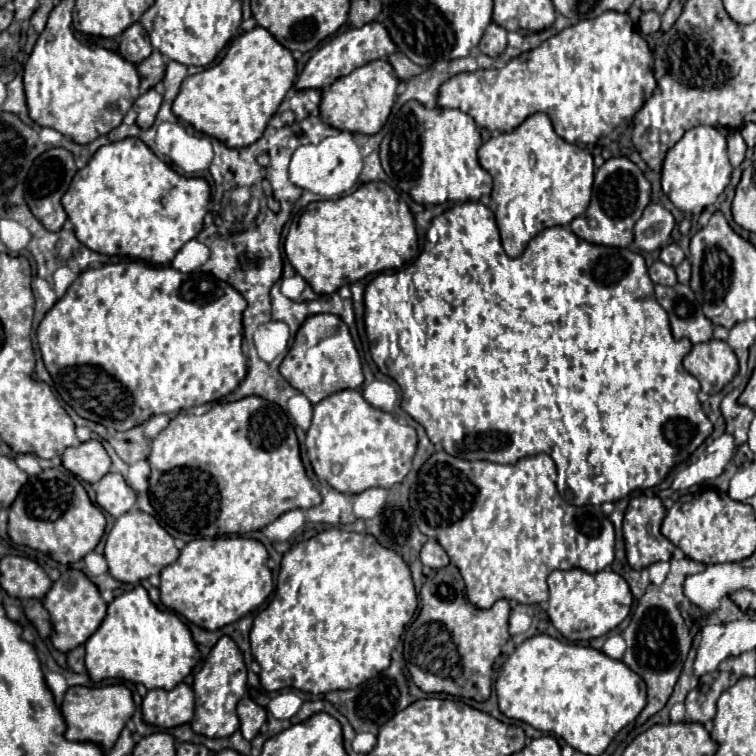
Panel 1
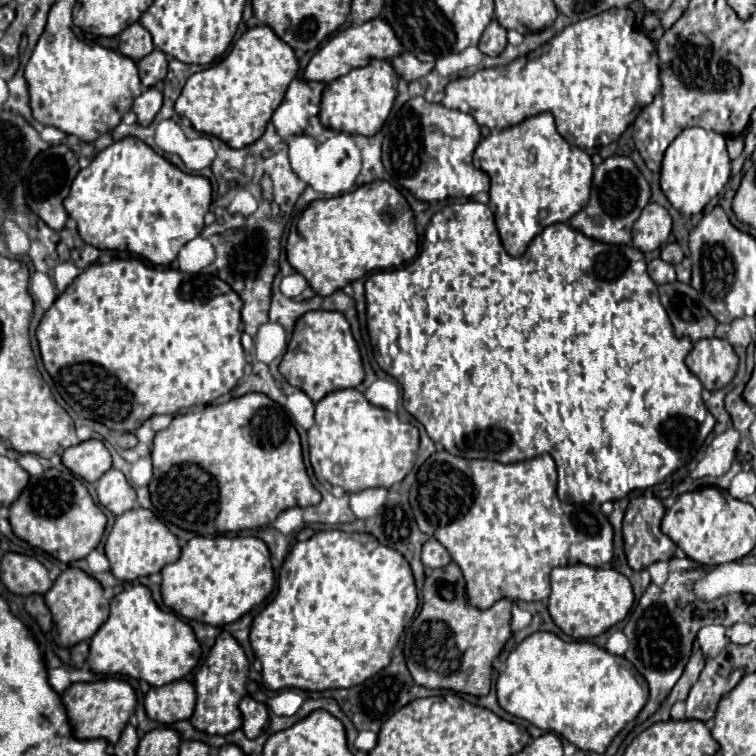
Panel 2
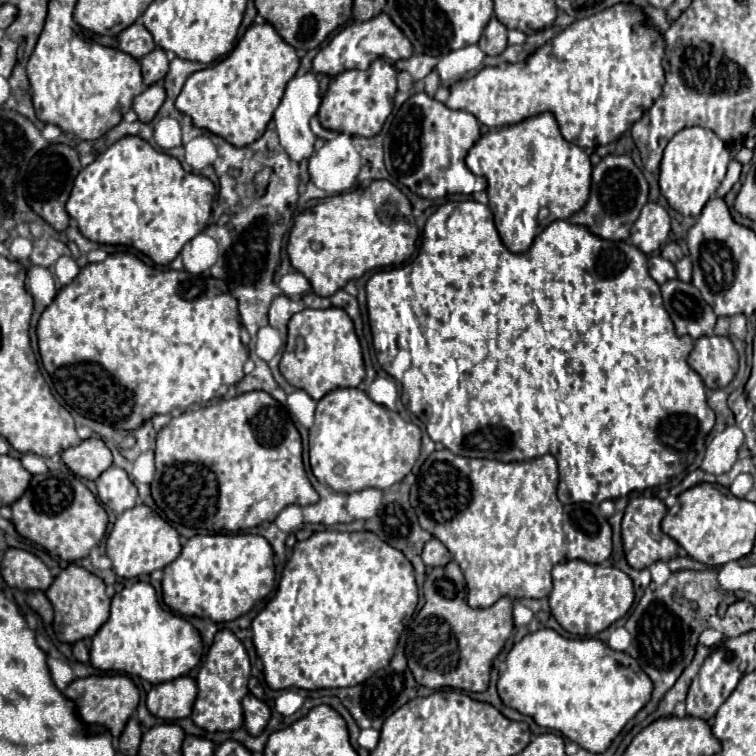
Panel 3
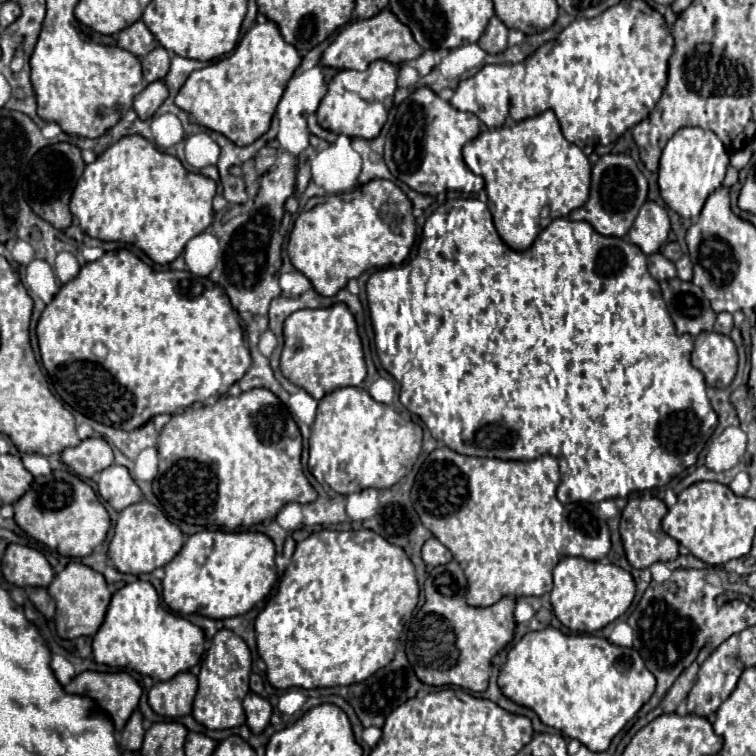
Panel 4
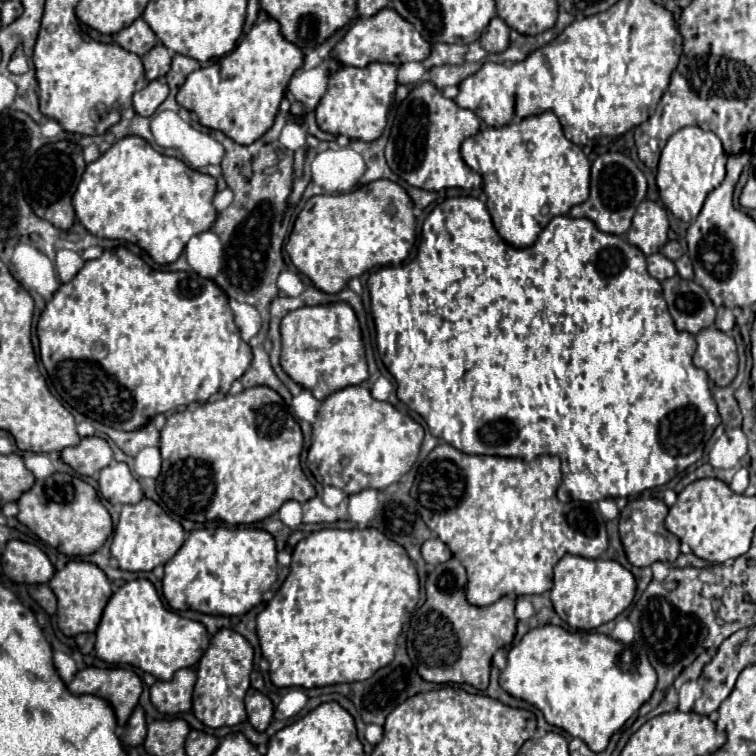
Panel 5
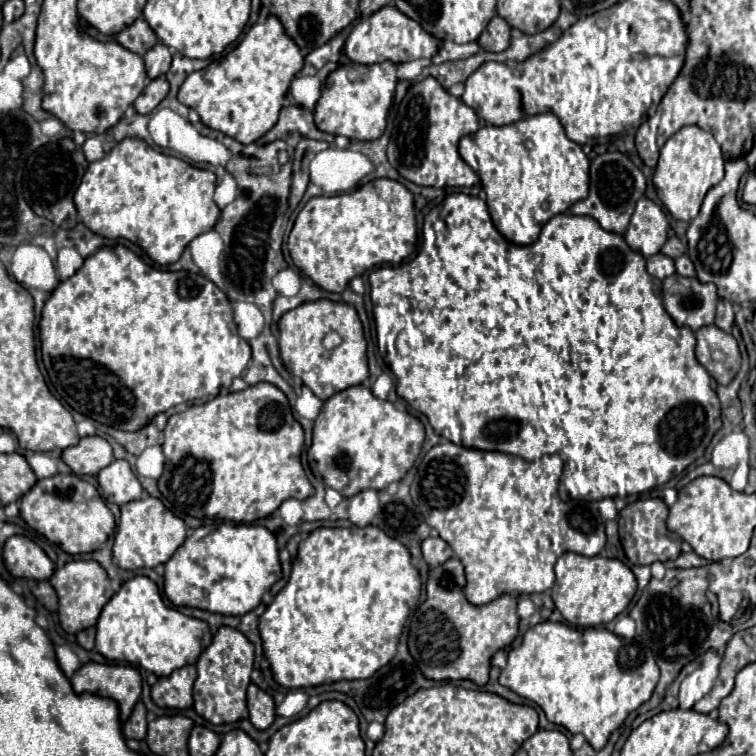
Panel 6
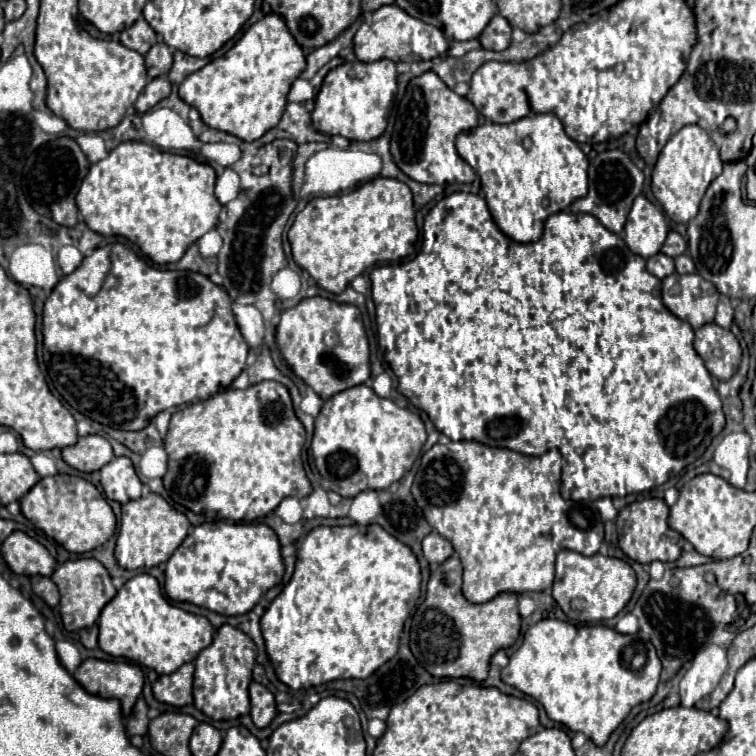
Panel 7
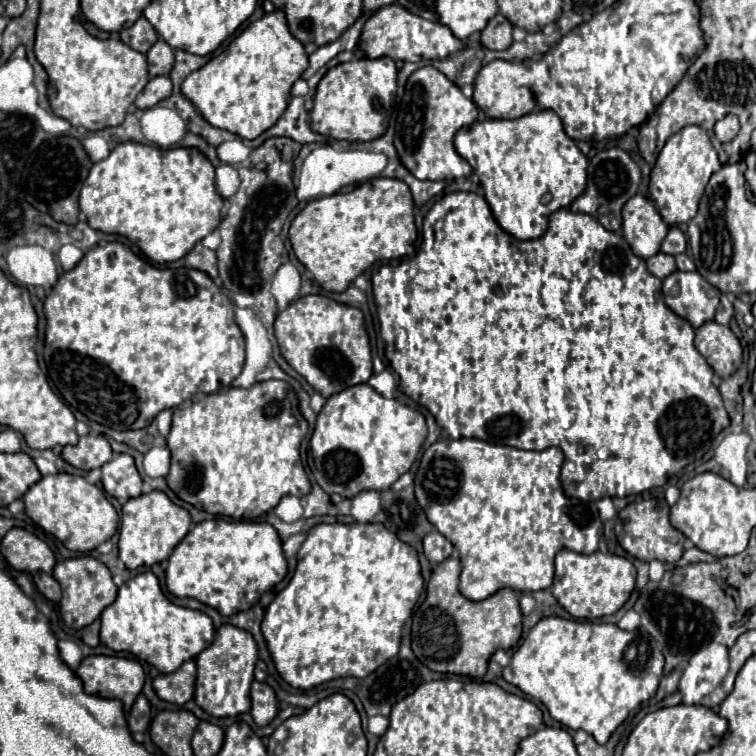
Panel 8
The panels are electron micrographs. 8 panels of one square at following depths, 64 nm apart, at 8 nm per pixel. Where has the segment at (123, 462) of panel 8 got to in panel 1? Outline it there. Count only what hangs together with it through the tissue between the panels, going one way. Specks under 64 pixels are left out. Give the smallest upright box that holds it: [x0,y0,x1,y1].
[94,472,136,518]

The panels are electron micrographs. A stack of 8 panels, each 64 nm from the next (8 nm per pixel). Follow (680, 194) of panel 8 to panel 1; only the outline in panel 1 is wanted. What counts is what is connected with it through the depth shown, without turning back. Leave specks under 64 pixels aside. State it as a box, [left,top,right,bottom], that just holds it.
[662,126,732,214]

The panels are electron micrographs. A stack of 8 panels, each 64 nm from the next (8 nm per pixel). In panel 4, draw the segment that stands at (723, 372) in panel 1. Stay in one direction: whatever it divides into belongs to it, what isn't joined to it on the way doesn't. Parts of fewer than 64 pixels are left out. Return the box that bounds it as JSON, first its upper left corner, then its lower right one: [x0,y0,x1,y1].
[692,332,738,388]

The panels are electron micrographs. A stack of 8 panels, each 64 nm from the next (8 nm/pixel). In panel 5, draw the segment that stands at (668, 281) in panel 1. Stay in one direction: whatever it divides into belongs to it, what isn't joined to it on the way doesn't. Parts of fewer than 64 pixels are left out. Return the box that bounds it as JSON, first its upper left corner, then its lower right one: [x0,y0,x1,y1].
[648,252,676,280]

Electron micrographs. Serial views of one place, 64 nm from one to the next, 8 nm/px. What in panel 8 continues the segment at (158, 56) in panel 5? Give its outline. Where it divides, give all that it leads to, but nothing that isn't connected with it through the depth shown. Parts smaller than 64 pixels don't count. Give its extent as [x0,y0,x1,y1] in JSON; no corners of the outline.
[146,40,174,76]

